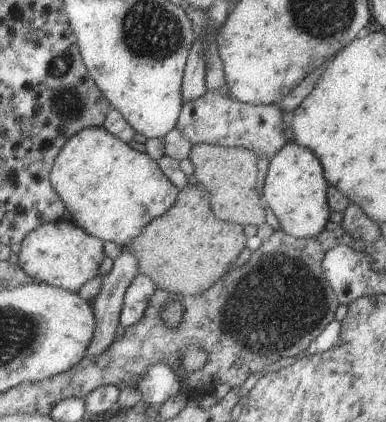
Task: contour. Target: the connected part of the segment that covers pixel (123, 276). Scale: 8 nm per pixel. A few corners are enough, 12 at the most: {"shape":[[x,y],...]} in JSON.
{"shape":[[127,247],[101,276],[95,331],[85,357],[115,341],[127,285],[139,273]]}

